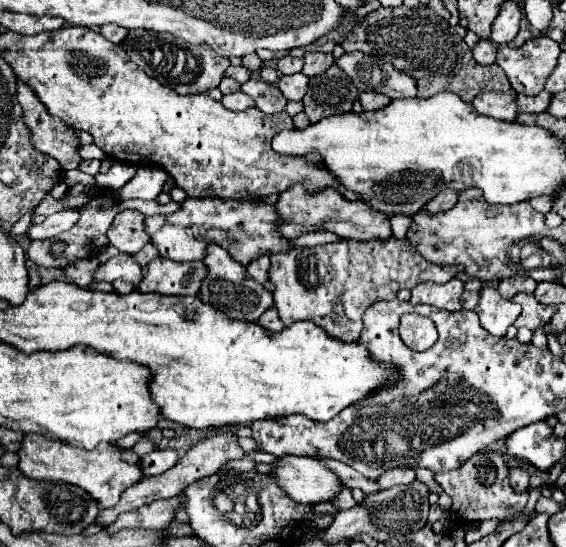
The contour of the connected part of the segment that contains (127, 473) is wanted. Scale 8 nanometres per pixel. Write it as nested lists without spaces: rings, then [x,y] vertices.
[[[28,433],[24,437],[22,449],[18,451],[20,463],[18,469],[30,477],[30,479],[48,479],[48,481],[64,481],[82,487],[86,493],[90,493],[102,509],[114,507],[120,495],[138,483],[142,479],[142,469],[138,465],[128,465],[120,459],[120,449],[116,449],[112,443],[100,443],[96,449],[86,451],[72,445],[66,445],[62,441],[54,441],[48,437],[42,437],[38,433]]]

